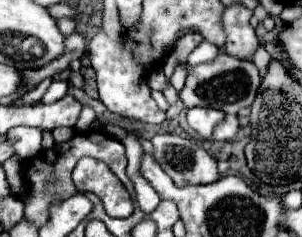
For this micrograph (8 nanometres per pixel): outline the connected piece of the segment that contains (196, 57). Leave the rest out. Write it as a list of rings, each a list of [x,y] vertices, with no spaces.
[[[200,42],[198,46],[196,46],[196,50],[188,56],[188,62],[190,64],[200,64],[200,62],[208,62],[208,60],[212,60],[212,58],[216,58],[218,56],[218,52],[220,52],[220,48],[218,46],[212,46],[210,42]]]

